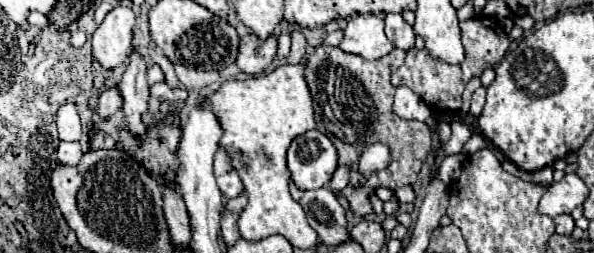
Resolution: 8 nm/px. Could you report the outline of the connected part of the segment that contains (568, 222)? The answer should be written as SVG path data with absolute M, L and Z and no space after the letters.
M570 214L558 216L558 218L554 220L554 224L556 224L556 234L566 234L566 236L570 236L572 230L574 230L574 220L572 220Z

